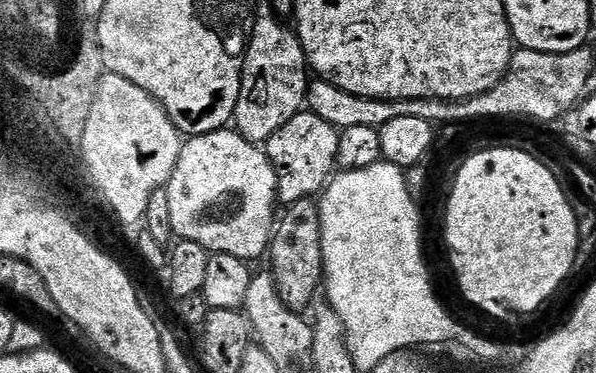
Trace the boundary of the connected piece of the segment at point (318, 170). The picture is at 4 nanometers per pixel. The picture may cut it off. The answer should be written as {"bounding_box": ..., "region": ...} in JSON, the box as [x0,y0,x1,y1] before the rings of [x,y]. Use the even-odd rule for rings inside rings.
{"bounding_box":[264,112,339,204],"region":[[[299,112],[295,118],[288,120],[280,132],[276,132],[264,144],[270,163],[278,173],[278,200],[282,204],[291,204],[300,201],[301,198],[309,198],[317,195],[330,181],[336,170],[338,161],[338,136],[339,131],[332,124],[320,120],[320,116],[309,112]]]}

